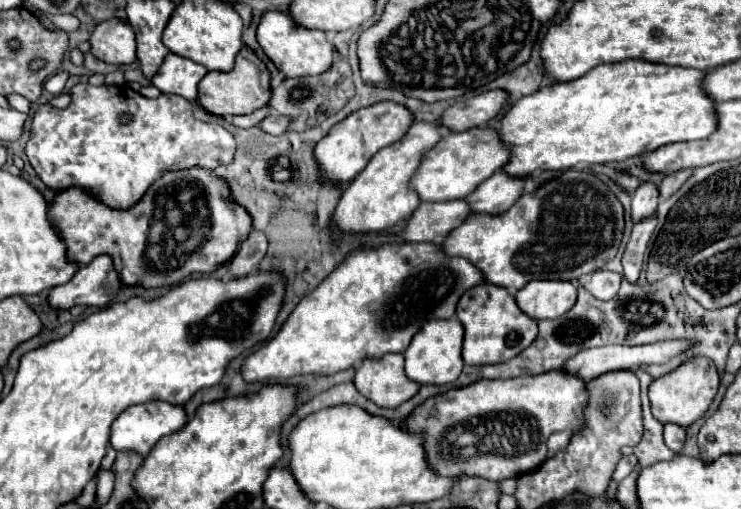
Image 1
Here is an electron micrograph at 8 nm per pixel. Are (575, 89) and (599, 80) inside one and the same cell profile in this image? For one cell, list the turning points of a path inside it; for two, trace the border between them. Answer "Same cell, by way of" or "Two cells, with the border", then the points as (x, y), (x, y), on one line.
Same cell, by way of (587, 82)

